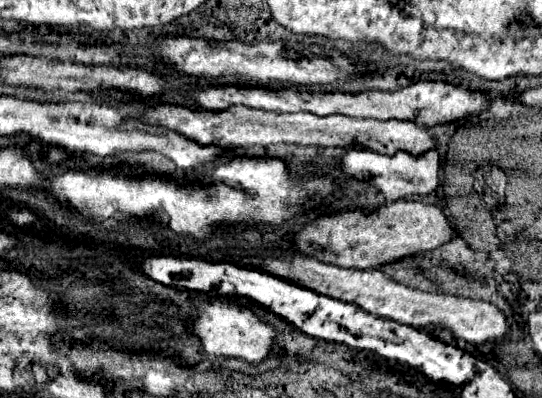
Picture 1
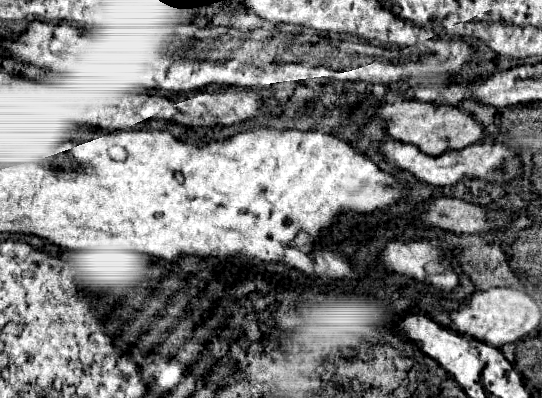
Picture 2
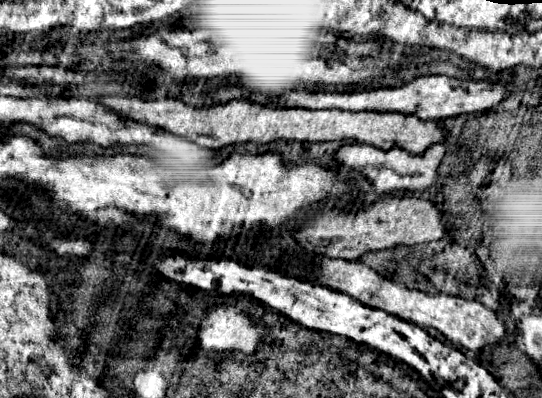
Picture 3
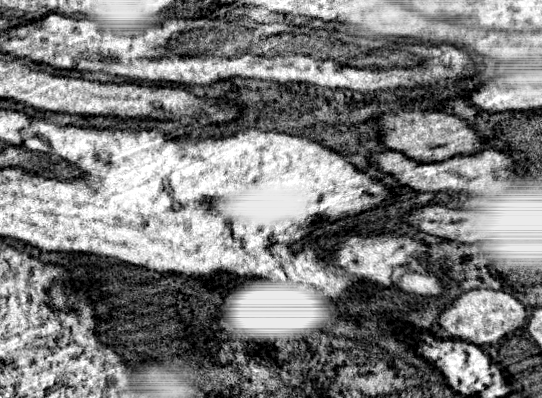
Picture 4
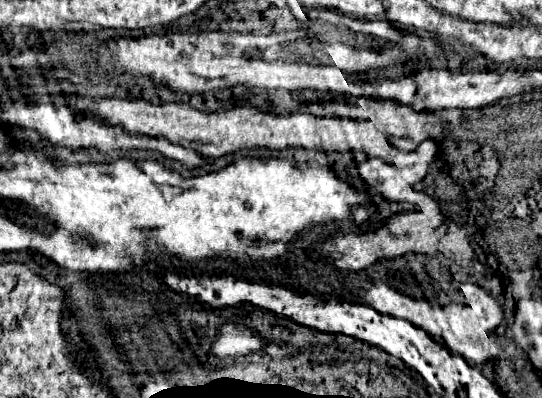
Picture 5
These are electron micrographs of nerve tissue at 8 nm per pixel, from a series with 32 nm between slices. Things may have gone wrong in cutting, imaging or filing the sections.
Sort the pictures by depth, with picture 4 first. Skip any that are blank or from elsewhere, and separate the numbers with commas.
4, 2, 5, 3, 1

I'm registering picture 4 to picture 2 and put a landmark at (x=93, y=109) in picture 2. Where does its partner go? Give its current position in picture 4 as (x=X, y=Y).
(x=113, y=102)

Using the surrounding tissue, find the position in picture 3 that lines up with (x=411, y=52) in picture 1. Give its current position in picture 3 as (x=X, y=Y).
(x=413, y=48)

